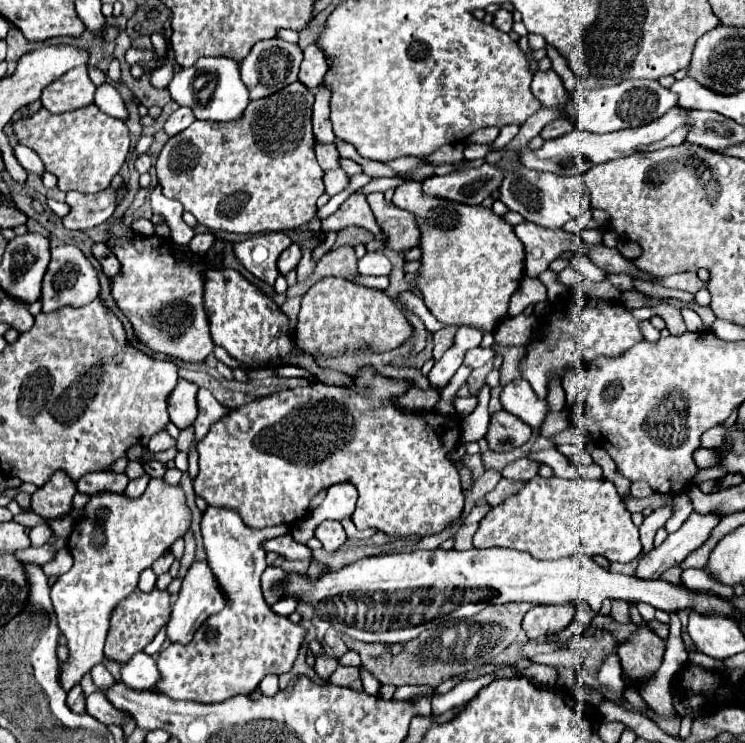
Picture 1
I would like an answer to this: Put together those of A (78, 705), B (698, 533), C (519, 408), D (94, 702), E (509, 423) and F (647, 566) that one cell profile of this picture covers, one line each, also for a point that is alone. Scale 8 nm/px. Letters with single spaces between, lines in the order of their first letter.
A
B F
C
D
E

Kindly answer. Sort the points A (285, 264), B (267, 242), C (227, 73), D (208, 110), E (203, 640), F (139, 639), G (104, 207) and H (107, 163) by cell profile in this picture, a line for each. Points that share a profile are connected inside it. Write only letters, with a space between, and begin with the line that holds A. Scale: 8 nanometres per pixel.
A
B
C D
E
F
G
H

